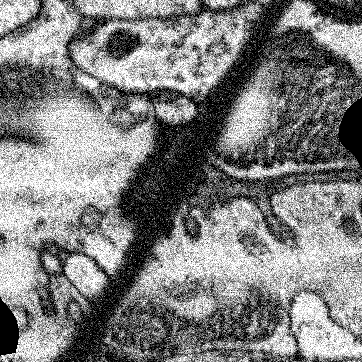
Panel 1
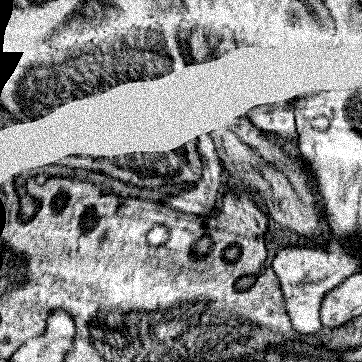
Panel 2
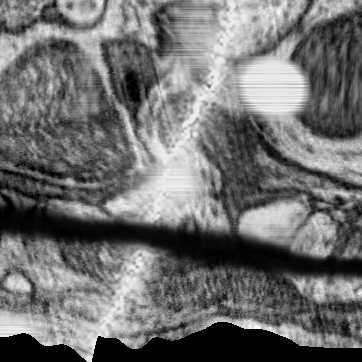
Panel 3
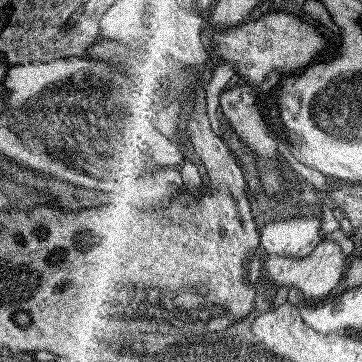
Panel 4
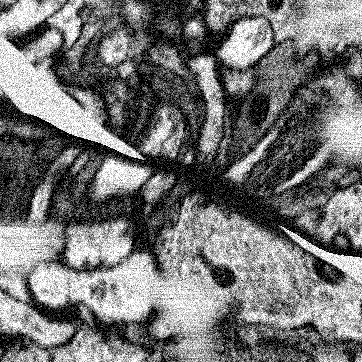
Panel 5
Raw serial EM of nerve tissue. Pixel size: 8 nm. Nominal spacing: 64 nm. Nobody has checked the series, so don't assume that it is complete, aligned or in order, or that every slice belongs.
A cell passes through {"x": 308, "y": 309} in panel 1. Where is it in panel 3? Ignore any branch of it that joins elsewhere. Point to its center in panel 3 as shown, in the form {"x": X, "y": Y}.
{"x": 17, "y": 282}

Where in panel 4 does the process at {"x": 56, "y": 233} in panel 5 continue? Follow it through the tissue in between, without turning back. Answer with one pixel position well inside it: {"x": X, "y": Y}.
{"x": 329, "y": 223}

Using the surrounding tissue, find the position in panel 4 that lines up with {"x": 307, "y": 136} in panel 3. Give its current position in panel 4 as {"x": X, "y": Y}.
{"x": 331, "y": 147}

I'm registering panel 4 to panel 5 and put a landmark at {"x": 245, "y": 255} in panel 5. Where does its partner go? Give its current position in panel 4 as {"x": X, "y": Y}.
{"x": 145, "y": 253}

